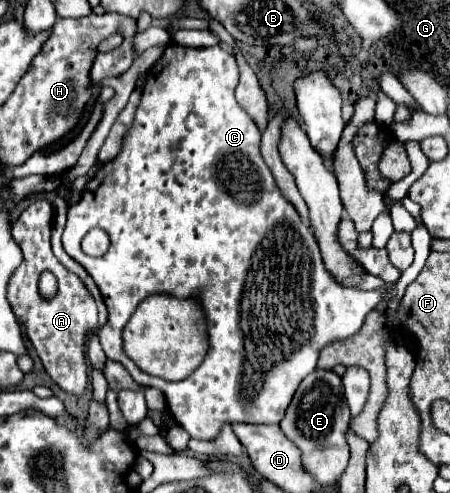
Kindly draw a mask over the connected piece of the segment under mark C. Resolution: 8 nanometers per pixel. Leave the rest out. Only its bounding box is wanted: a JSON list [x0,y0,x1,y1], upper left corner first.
[62,45,394,441]

